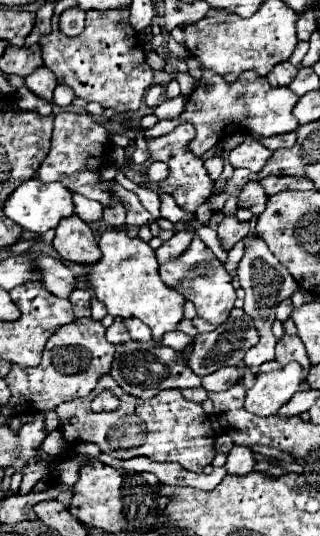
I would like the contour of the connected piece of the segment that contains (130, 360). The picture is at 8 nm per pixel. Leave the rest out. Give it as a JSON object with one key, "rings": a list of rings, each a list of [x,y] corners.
{"rings":[[[116,319],[108,331],[106,337],[110,343],[116,345],[116,355],[114,355],[114,363],[112,363],[112,371],[110,375],[114,377],[114,381],[122,387],[124,393],[140,397],[140,399],[152,399],[154,395],[158,395],[162,389],[184,389],[184,387],[200,387],[202,377],[198,377],[190,367],[188,367],[188,355],[192,353],[192,345],[188,345],[182,353],[176,353],[178,357],[170,363],[164,363],[158,359],[158,355],[154,355],[156,351],[142,351],[142,353],[134,353],[130,355],[130,335],[124,327],[124,323],[120,319]]]}

